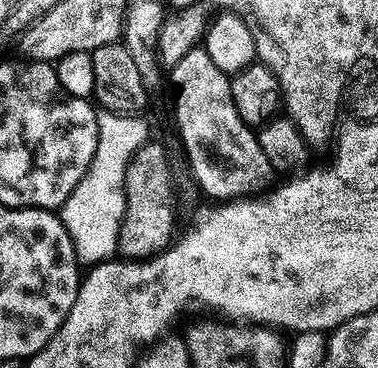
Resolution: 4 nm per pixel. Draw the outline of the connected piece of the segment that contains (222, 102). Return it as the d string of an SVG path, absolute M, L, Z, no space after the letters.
M195 49L180 57L169 74L174 82L174 123L178 126L178 139L182 142L190 175L198 182L199 189L204 194L211 195L211 200L214 201L241 199L261 192L272 176L272 168L268 157L264 157L264 149L260 149L257 134L240 117L240 113L236 113L230 88L231 76L218 68L216 61L212 61L205 49Z

